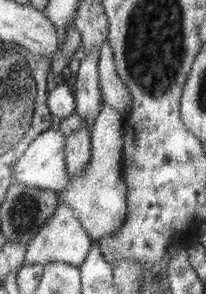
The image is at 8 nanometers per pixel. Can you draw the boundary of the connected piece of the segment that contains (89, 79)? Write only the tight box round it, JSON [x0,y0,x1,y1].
[75,51,103,130]

